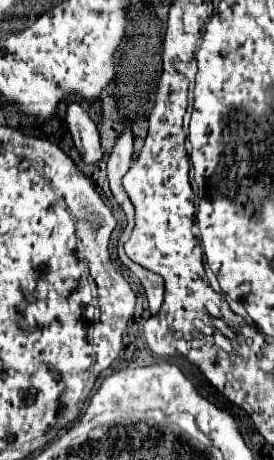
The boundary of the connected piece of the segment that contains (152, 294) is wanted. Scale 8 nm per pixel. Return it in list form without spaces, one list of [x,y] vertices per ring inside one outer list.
[[[121,260],[121,262],[139,278],[139,282],[141,282],[143,288],[145,288],[147,300],[149,300],[149,312],[151,312],[151,314],[157,314],[159,308],[161,308],[161,304],[163,304],[163,292],[165,292],[165,288],[163,288],[163,278],[161,278],[159,274],[153,274],[153,272],[141,268],[139,264],[133,264],[131,260]]]

